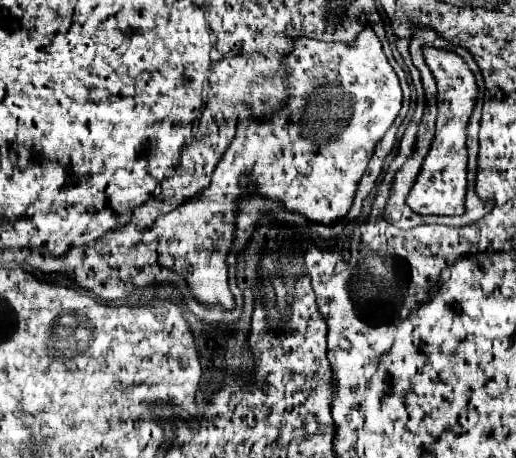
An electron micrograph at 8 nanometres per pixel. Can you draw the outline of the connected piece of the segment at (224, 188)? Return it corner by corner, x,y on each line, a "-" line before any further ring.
365,28
351,46
343,42
297,38
297,54
299,48
305,48
305,72
289,72
289,104
281,110
281,114
267,122
239,120
237,134
213,172
211,186
203,190
199,198
181,204
177,210
159,216
155,222
155,230
159,234
159,264
185,274
193,296
203,304
221,304
227,310
235,306
227,286
225,256
233,246
237,198
243,192
239,186
241,178
247,176
253,190
267,198
281,200
287,210
299,212
311,222
331,224
349,212
357,184
369,158
373,156
375,144
383,138
401,110
399,78
387,62
381,42
371,28

